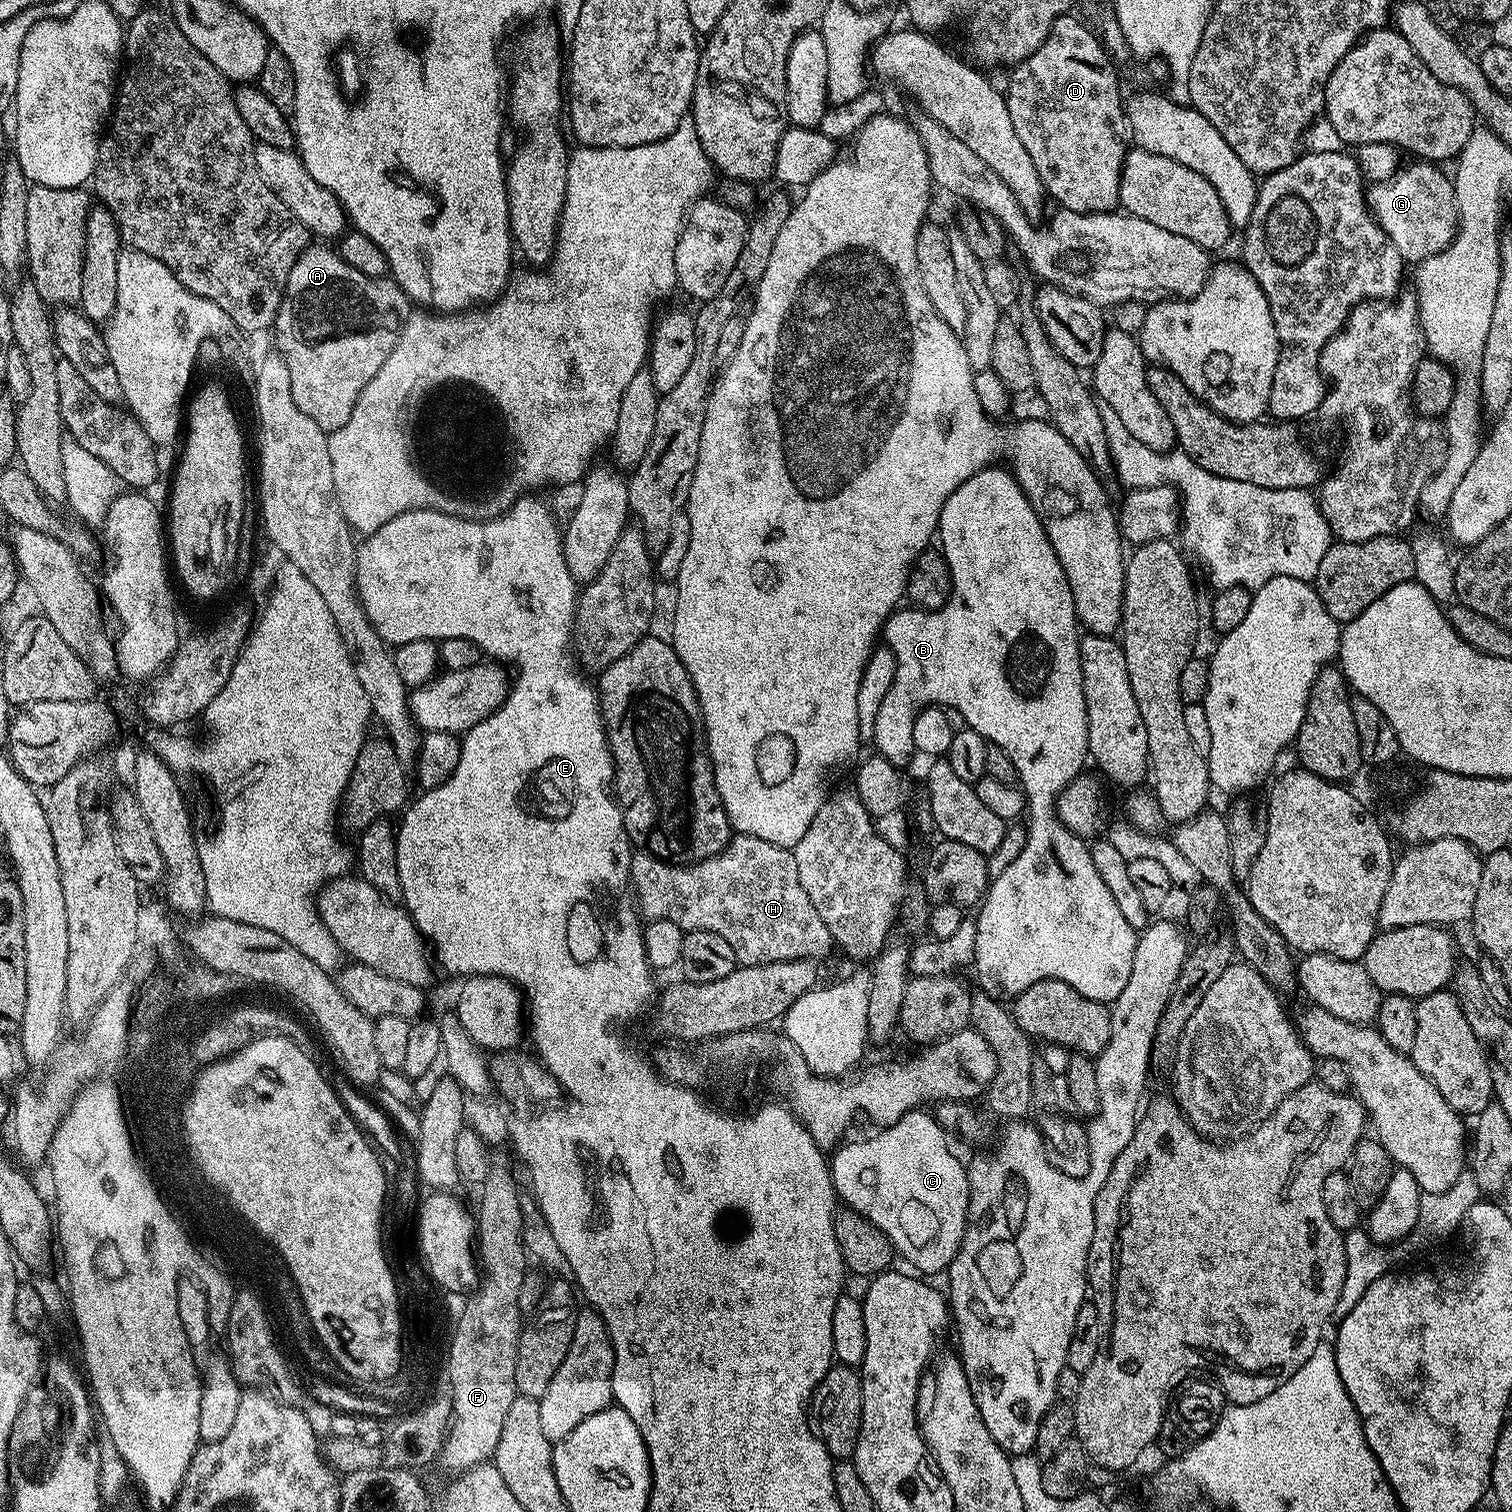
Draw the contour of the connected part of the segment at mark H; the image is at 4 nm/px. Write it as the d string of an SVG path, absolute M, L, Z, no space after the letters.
M736 834L717 856L697 864L669 864L654 854L636 850L630 874L645 921L665 920L685 932L706 930L718 934L730 942L741 965L821 958L834 948L830 930L818 918L798 880L791 848Z

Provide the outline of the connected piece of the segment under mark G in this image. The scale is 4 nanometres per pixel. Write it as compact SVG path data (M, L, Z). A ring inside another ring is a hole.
M1432 162L1405 163L1397 168L1389 180L1377 180L1367 189L1366 203L1388 240L1409 265L1438 254L1442 242L1456 237L1460 226L1458 202L1454 194L1452 176Z

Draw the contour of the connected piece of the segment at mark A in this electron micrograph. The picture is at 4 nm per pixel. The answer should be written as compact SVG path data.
M315 246L305 248L304 253L298 258L298 262L294 262L294 266L290 270L290 278L286 278L284 297L280 303L280 309L276 315L274 325L276 340L280 343L278 345L279 351L283 355L286 366L290 366L290 390L294 394L294 402L298 402L298 410L302 410L302 414L314 418L314 422L318 422L318 426L323 432L331 434L342 426L346 426L346 422L350 418L350 414L354 410L354 406L358 402L358 398L362 394L366 382L370 382L370 378L374 378L374 374L378 374L382 362L386 362L386 358L390 358L390 350L394 350L394 346L400 337L400 329L403 328L404 321L409 312L410 301L404 295L404 291L396 285L395 280L367 276L362 271L355 269L354 266L348 265L346 261L342 260L339 251L332 249L331 252L328 248L315 248Z

